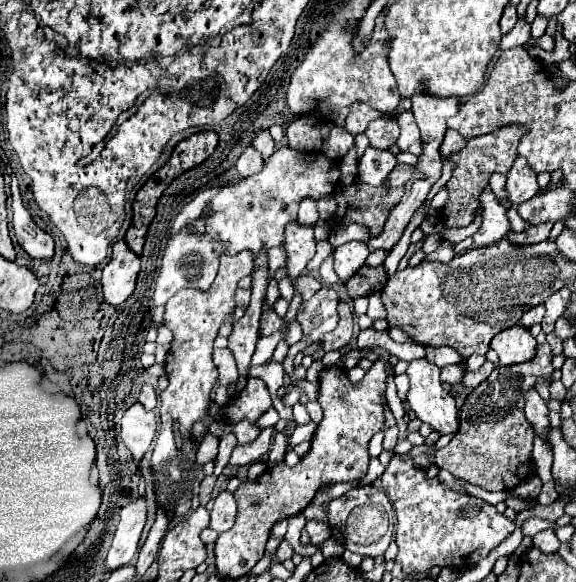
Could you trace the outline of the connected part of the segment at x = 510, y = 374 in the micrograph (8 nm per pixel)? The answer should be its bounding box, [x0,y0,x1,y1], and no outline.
[435,343,551,491]

